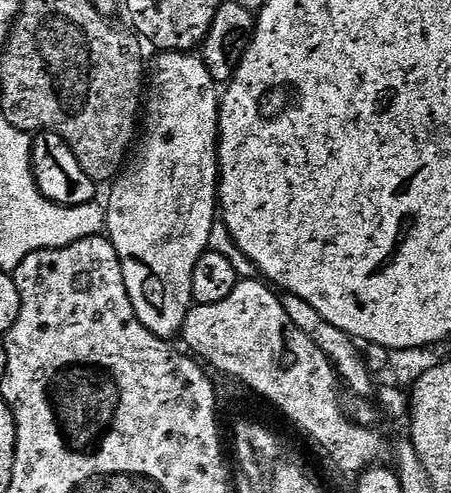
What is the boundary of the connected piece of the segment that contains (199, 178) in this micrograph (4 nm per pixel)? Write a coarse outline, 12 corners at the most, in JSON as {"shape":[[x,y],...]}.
{"shape":[[194,52],[148,74],[142,151],[105,233],[132,308],[183,329],[216,222],[220,86]]}

